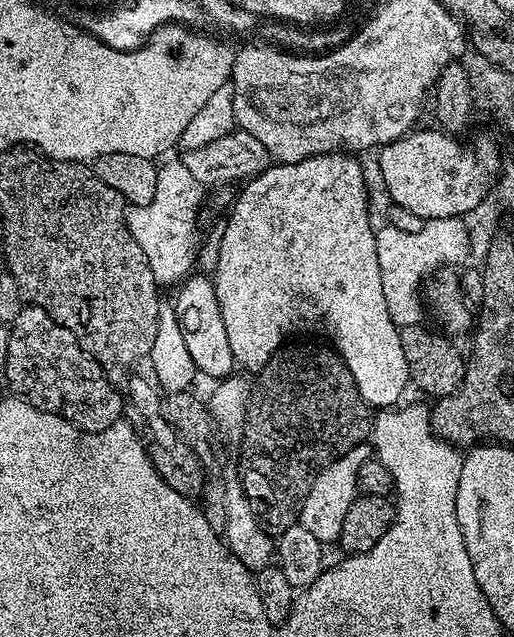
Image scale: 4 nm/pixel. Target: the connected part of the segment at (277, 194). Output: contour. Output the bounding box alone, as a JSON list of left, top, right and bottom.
[217,151,410,410]

